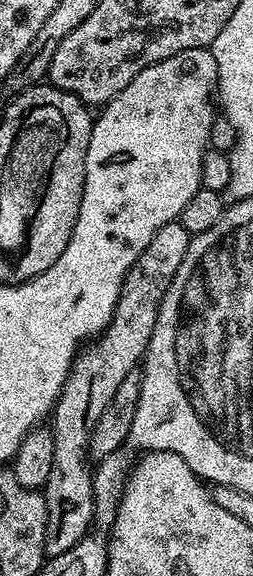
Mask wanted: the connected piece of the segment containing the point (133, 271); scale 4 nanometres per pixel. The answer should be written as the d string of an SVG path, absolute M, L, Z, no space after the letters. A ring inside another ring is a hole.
M179 220L163 224L163 228L151 236L151 244L143 248L127 272L113 319L99 337L90 341L73 359L73 367L51 411L55 460L51 460L51 476L47 476L47 484L43 487L47 504L45 552L49 558L75 547L94 525L94 471L91 462L90 466L88 462L89 454L91 458L91 439L99 424L99 416L103 416L103 408L107 408L107 404L111 404L111 396L119 392L120 382L126 378L127 372L138 369L144 359L151 332L155 332L161 301L173 282L175 272L179 272L179 264L183 264L183 256L187 256L190 237Z

